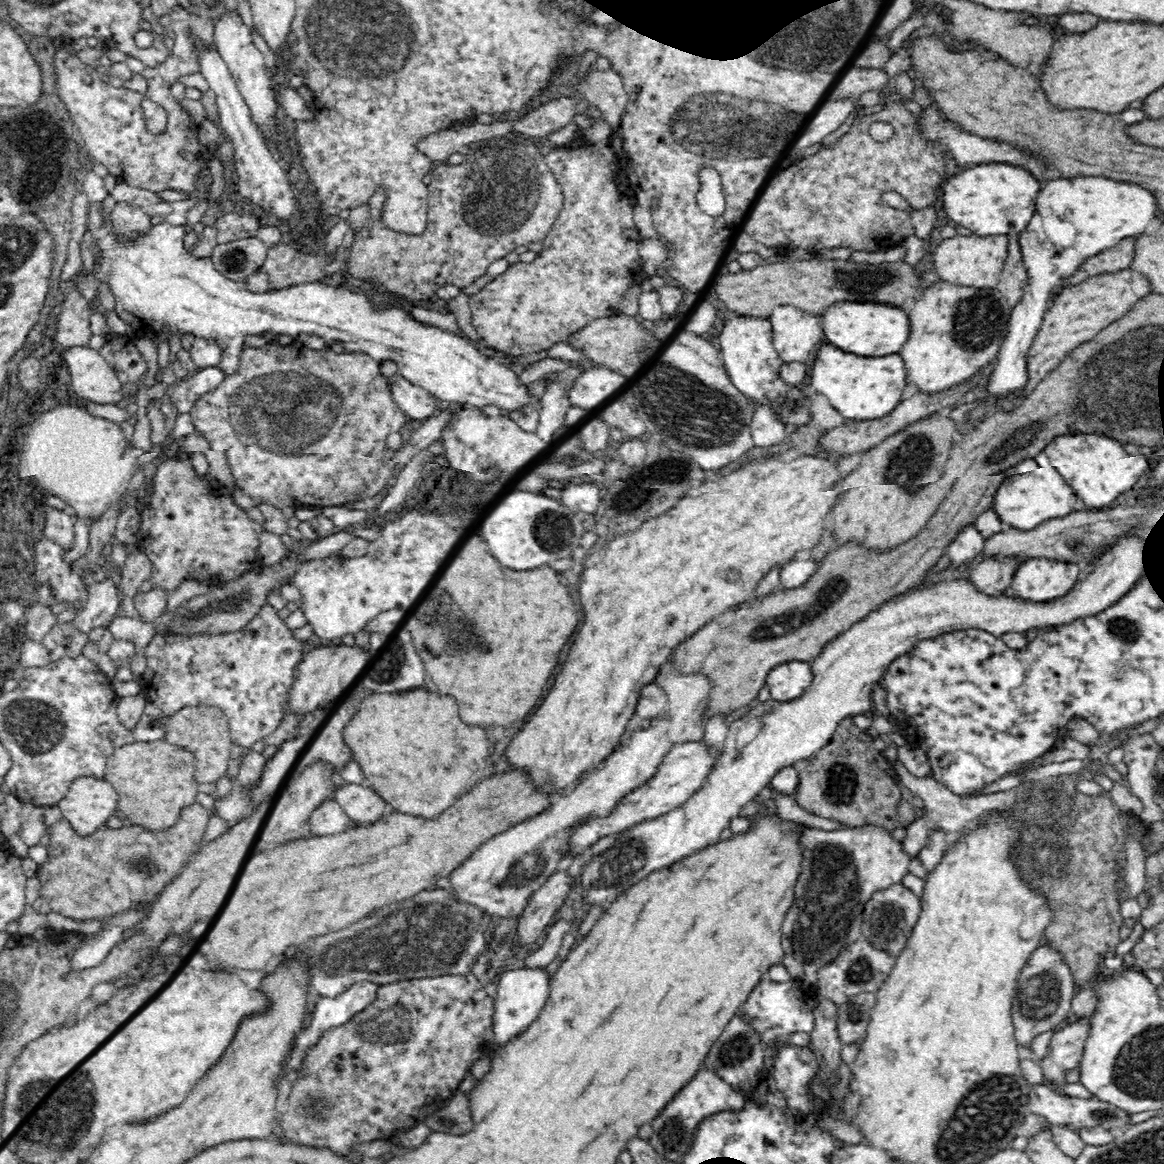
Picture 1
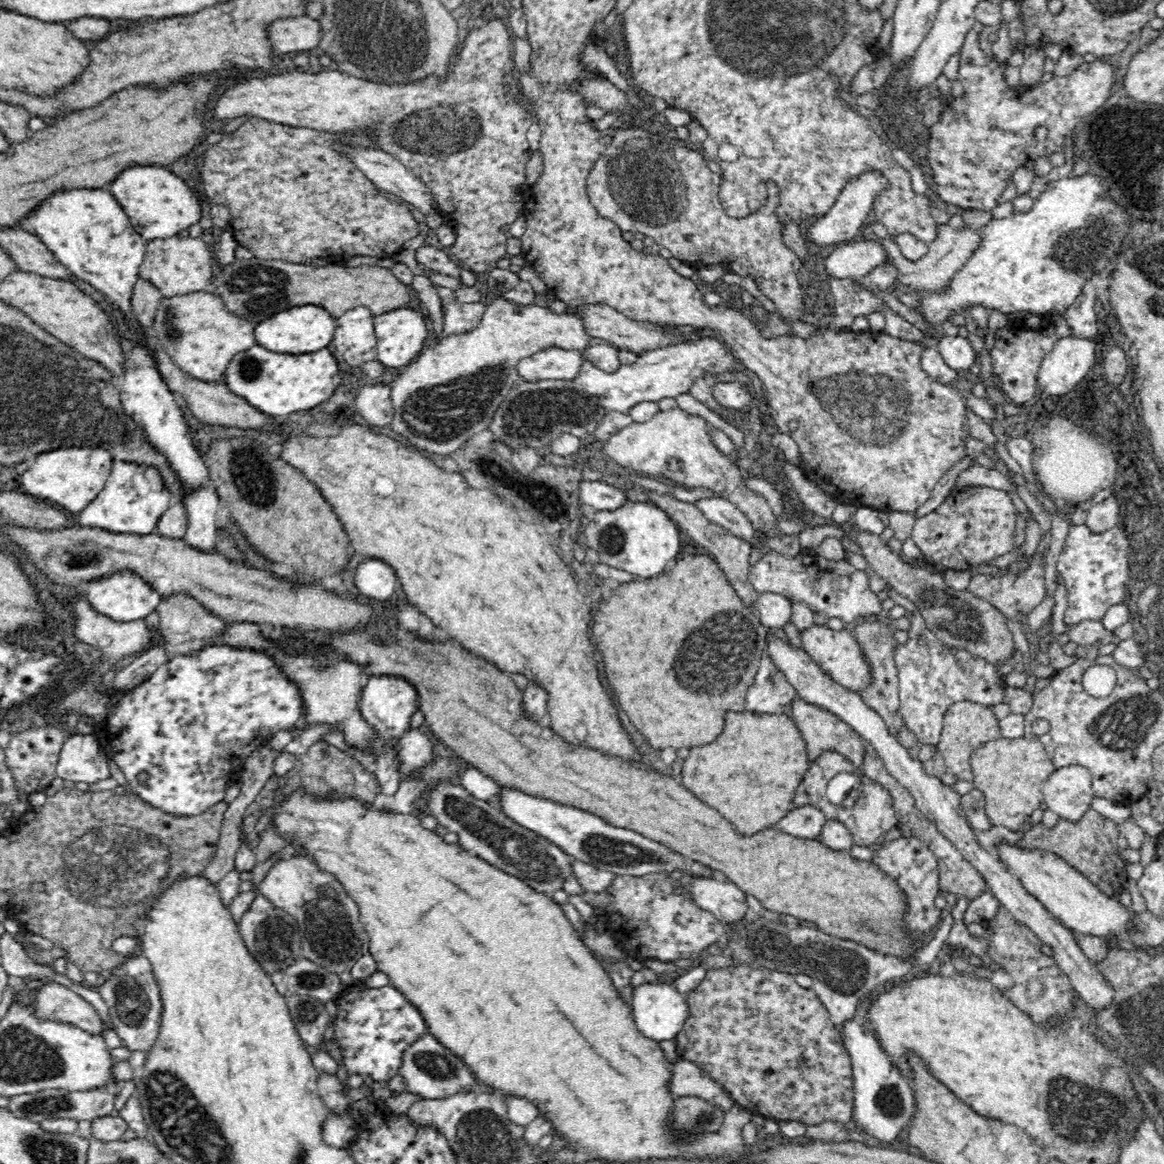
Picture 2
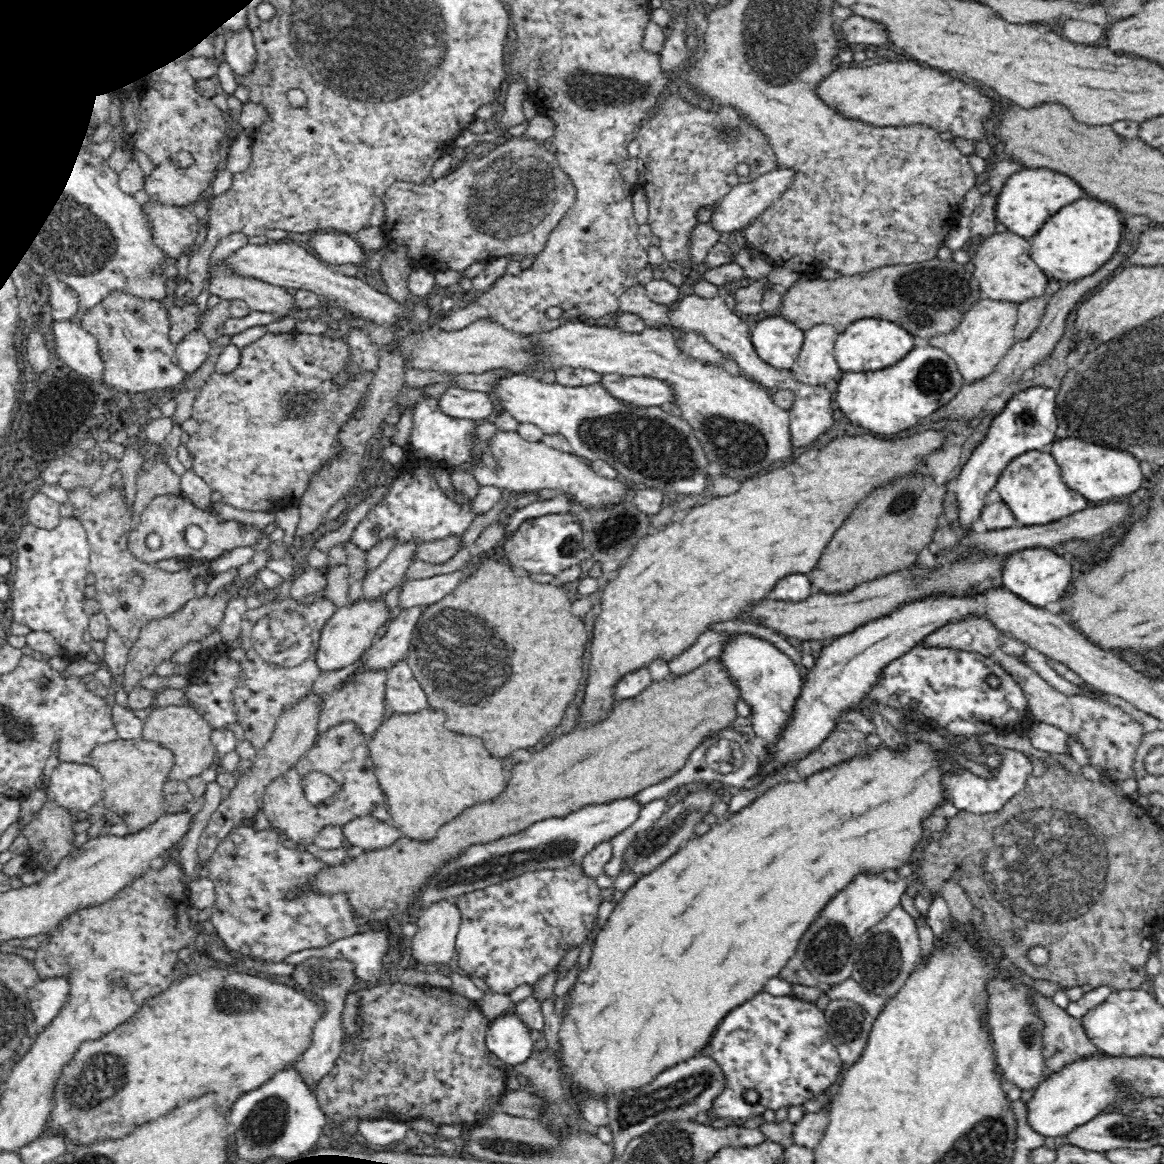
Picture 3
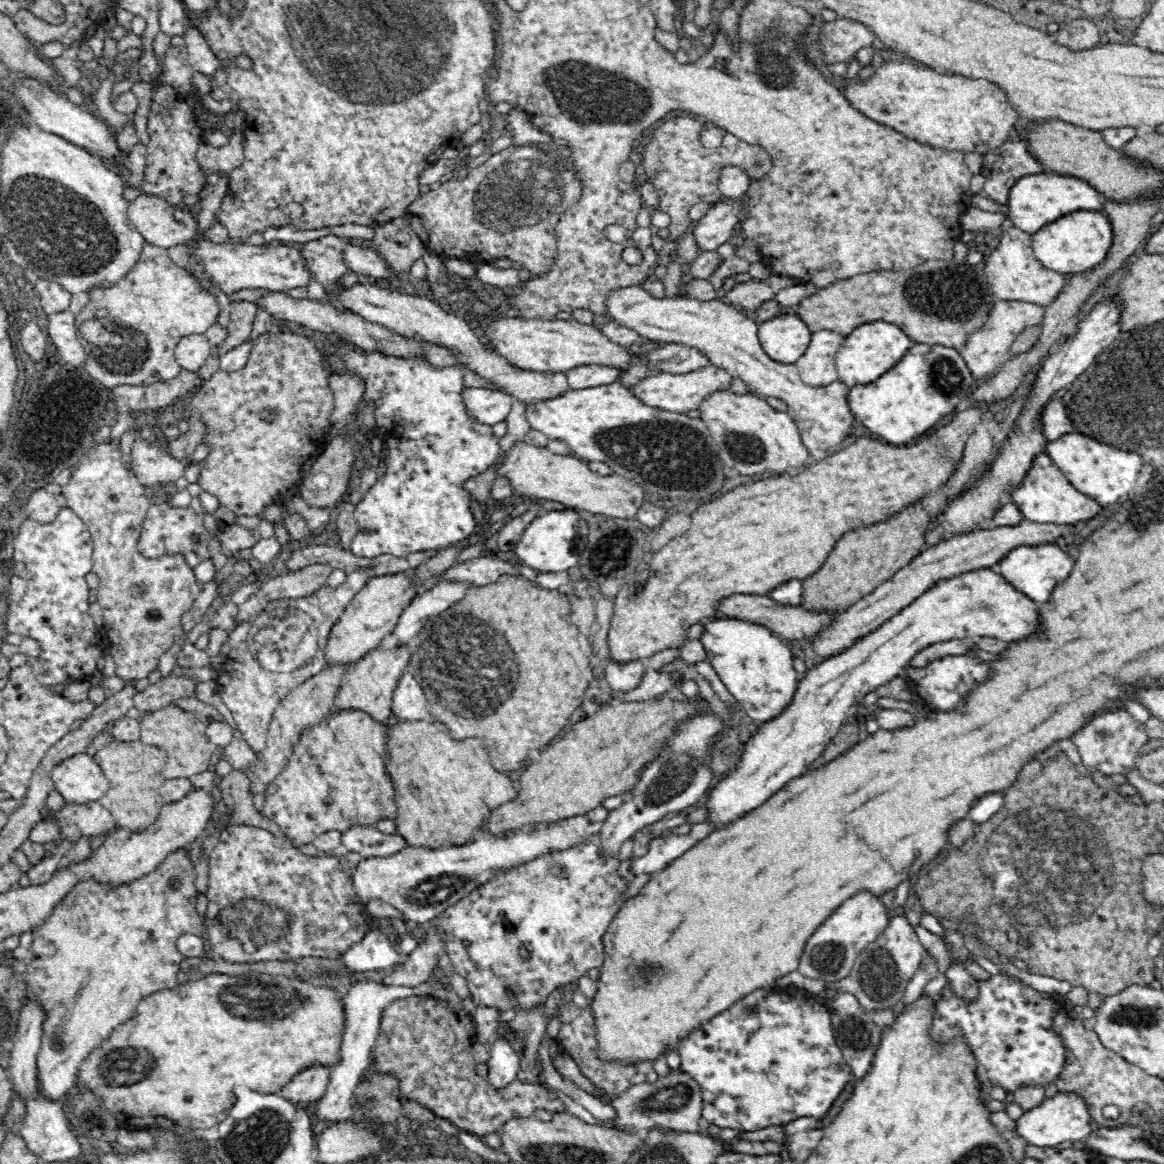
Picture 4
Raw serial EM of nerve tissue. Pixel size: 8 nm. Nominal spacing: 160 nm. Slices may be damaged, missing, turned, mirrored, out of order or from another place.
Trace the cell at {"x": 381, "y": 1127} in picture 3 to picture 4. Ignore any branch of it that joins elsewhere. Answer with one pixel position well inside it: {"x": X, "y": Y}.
{"x": 362, "y": 1009}

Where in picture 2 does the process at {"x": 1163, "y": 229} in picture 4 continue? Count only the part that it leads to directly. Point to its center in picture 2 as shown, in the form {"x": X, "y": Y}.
{"x": 31, "y": 256}

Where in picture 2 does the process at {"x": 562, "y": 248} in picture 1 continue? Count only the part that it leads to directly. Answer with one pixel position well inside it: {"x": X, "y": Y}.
{"x": 869, "y": 426}

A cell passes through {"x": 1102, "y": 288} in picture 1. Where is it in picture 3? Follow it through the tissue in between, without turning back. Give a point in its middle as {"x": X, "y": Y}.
{"x": 1134, "y": 296}

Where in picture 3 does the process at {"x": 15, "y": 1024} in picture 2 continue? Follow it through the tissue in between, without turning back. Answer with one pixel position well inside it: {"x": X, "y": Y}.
{"x": 1080, "y": 1091}

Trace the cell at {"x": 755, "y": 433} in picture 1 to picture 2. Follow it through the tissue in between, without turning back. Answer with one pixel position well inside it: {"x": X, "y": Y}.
{"x": 373, "y": 401}

